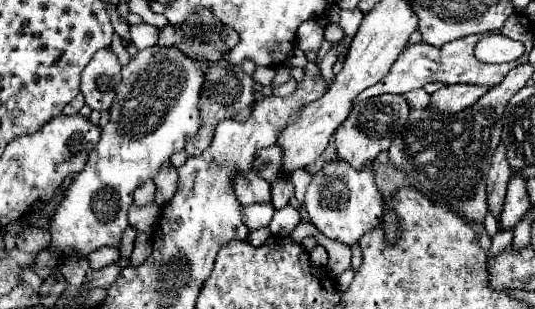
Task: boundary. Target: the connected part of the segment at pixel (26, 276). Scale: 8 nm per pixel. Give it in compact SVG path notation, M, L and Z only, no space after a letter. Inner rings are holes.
M22 267L21 270L20 281L27 283L36 292L39 292L43 280L30 267Z

